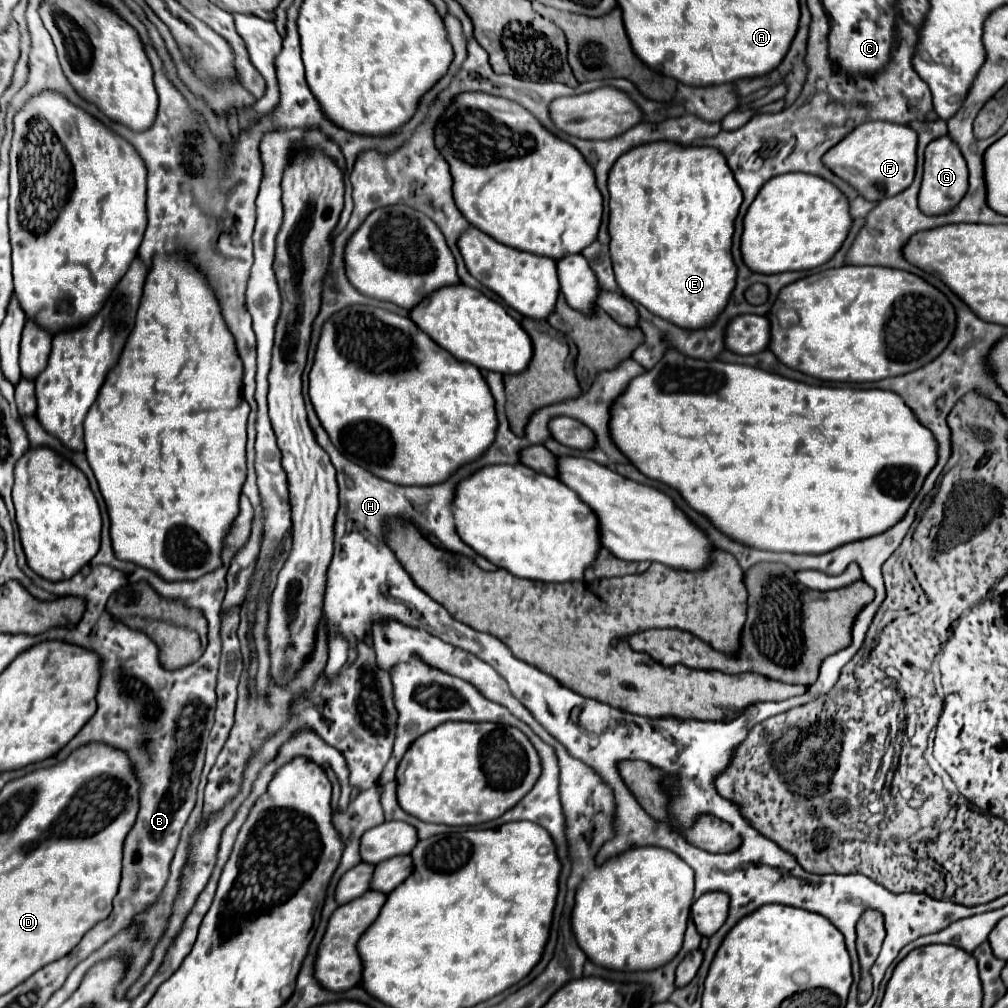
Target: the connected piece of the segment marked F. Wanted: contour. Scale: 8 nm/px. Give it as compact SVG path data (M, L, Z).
M863 123L855 127L851 137L839 141L825 157L827 167L847 183L851 183L867 201L881 201L907 189L915 177L917 167L917 133L907 125L897 123Z

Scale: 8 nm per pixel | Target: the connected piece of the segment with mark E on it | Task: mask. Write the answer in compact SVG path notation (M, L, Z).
M657 141L655 145L641 145L639 149L631 149L631 153L625 153L615 161L615 169L609 173L609 233L611 233L611 261L615 269L615 279L625 297L631 301L647 307L651 313L659 315L661 319L671 321L673 325L681 329L703 329L709 327L717 317L723 313L723 309L729 303L729 297L735 289L737 279L737 267L731 257L731 237L733 237L733 223L739 213L739 207L743 203L741 189L737 181L733 179L731 169L727 169L727 161L723 161L723 155L717 149L711 147L683 147L683 145L667 145L667 141Z

